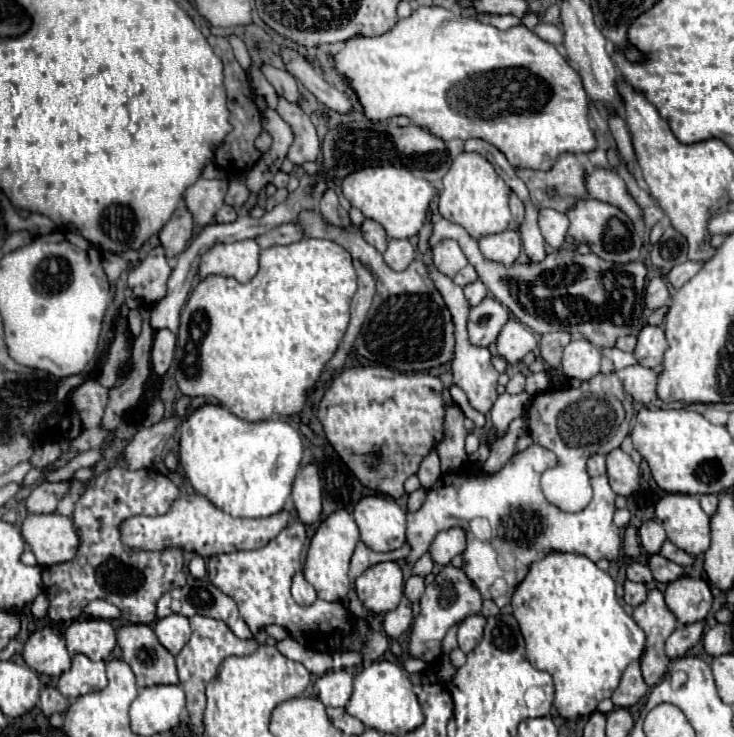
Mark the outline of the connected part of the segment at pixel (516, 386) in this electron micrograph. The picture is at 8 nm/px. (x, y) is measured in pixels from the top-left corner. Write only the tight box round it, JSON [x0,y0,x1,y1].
[506,373,526,393]

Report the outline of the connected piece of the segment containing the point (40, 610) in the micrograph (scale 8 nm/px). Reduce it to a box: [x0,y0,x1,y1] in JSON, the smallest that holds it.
[32,593,48,619]

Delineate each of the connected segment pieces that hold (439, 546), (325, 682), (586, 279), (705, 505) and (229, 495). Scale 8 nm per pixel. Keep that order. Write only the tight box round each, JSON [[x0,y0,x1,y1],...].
[[430,527,466,565],[314,669,352,707],[430,217,646,347],[700,495,718,515],[180,403,302,517]]

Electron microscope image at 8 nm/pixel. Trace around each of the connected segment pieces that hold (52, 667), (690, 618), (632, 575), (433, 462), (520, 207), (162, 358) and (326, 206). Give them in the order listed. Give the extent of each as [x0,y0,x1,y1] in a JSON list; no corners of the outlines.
[[22,627,72,677],[664,575,712,625],[626,561,654,585],[418,451,442,489],[510,193,524,227],[152,329,176,375],[320,189,350,225]]

